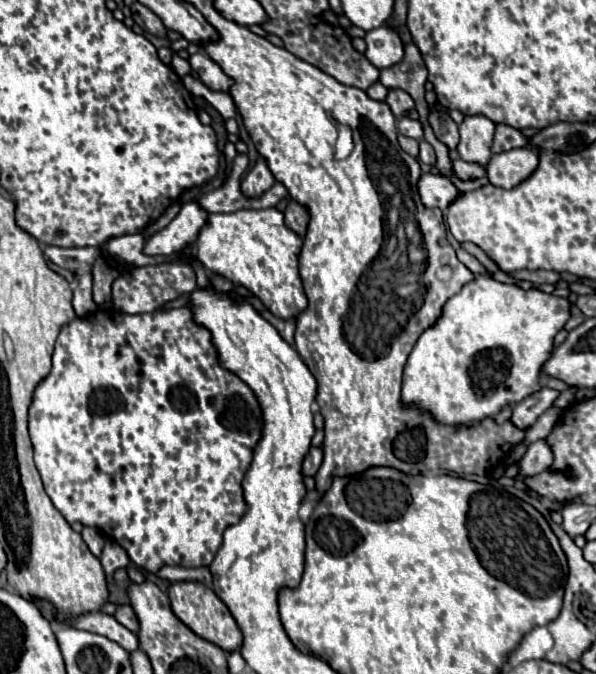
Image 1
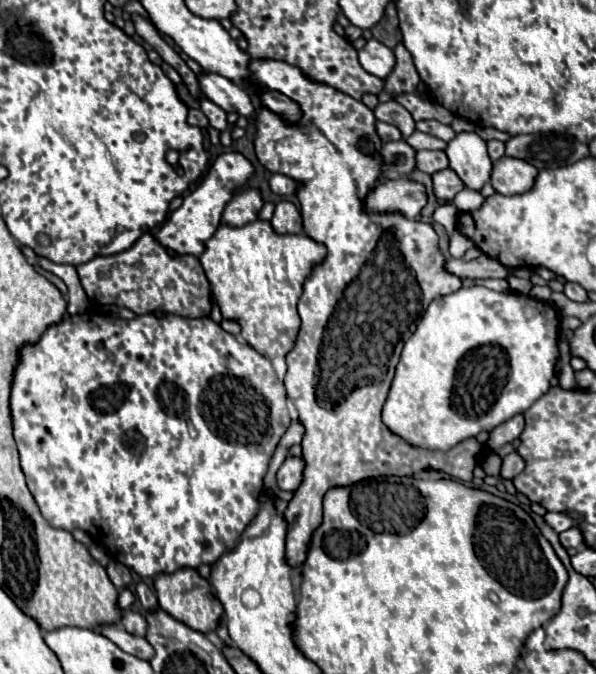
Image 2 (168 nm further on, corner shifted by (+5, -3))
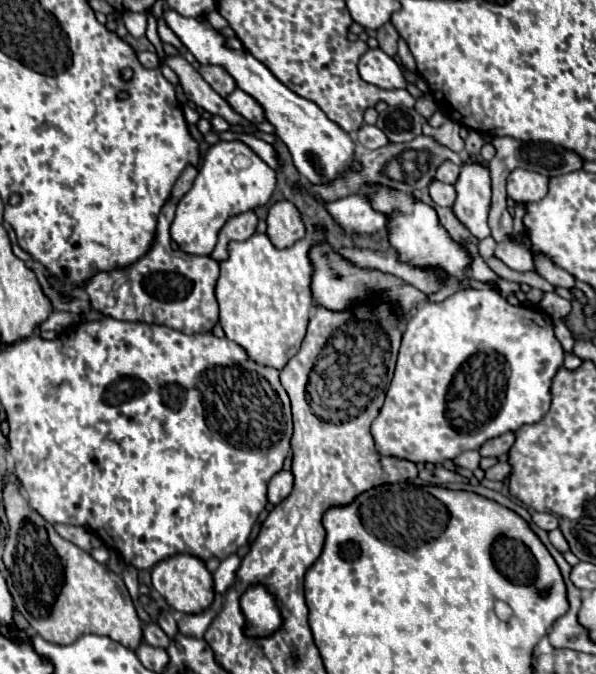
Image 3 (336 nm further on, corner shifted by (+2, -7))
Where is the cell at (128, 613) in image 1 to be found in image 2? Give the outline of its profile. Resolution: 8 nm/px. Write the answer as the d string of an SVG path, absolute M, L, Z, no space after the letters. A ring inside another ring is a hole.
M124 610L124 612L122 612L120 626L122 626L126 632L134 634L134 636L144 636L144 634L146 634L146 628L148 628L144 616L138 614L138 612L132 612L132 610Z

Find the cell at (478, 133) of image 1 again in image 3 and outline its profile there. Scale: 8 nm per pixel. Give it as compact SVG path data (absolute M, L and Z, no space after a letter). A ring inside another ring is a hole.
M467 162L461 166L461 176L455 184L457 200L453 204L453 214L457 220L479 240L491 234L487 226L489 202L491 202L491 178L489 170L481 164Z

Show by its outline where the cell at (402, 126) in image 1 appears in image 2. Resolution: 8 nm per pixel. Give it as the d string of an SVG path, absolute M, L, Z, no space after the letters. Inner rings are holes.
M378 122L378 124L376 124L376 130L378 130L378 134L380 134L380 138L382 138L384 142L392 142L392 140L402 140L402 138L404 138L402 132L400 132L396 126L392 126L392 124Z

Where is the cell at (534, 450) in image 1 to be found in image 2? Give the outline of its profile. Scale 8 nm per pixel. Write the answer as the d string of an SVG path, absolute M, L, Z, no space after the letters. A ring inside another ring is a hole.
M512 452L508 456L504 456L504 464L502 464L502 478L504 480L512 480L514 476L518 476L524 470L524 458L518 452Z

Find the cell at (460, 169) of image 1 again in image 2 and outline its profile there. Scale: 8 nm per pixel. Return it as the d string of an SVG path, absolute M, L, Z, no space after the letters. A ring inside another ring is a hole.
M452 168L432 174L432 180L434 180L434 194L440 200L452 200L464 188L464 182L456 176L456 172L452 172Z

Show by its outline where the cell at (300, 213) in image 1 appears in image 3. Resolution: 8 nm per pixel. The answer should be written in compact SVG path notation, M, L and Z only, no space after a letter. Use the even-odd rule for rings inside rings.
M283 200L269 208L267 236L279 250L293 246L297 240L305 236L305 226L301 222L301 216L291 202Z

